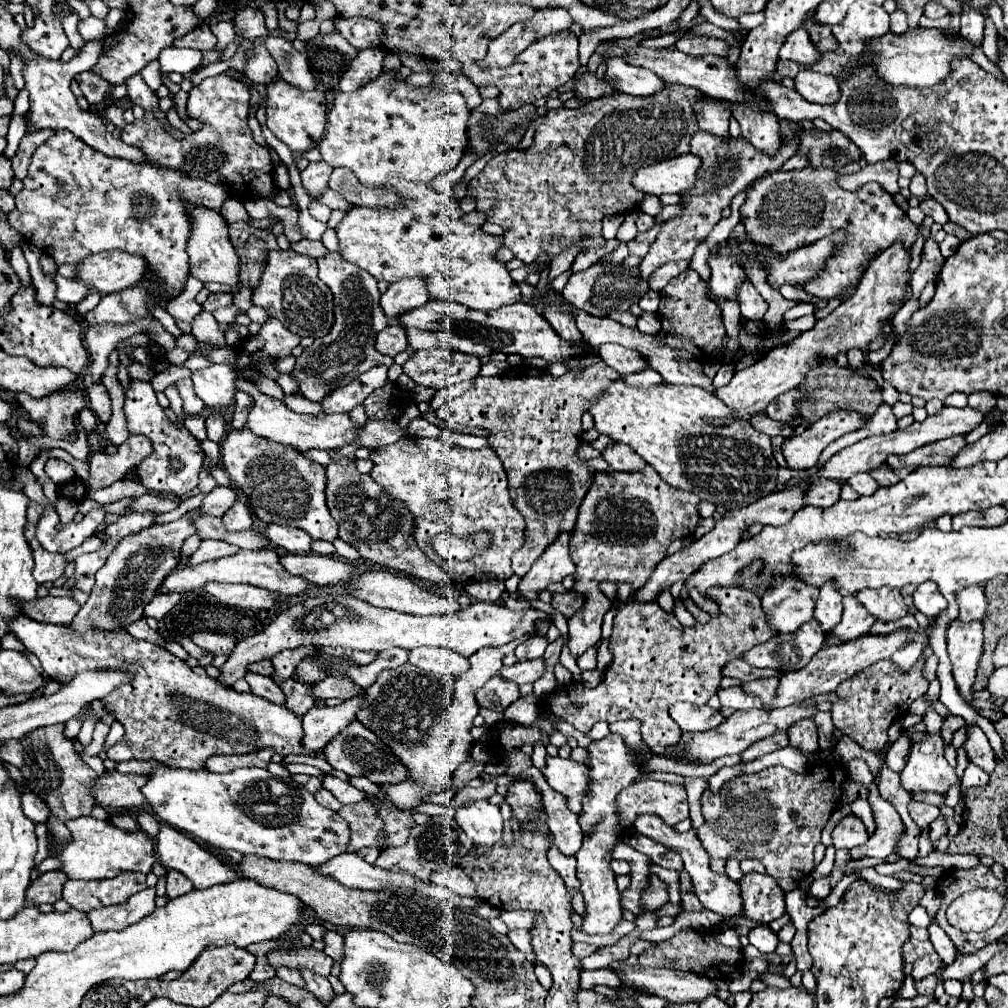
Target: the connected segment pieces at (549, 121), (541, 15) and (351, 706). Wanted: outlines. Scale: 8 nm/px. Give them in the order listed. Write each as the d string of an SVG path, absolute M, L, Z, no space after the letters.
M664 83L664 91L658 91L656 95L650 95L650 97L632 97L632 95L616 91L616 95L596 99L596 101L592 101L592 103L588 103L580 109L550 109L548 115L544 117L544 121L536 127L532 147L526 149L526 151L504 151L504 153L494 155L488 161L488 165L484 167L484 171L468 183L466 195L476 199L476 211L486 213L490 223L502 225L506 229L506 235L502 235L502 243L504 243L504 247L510 247L510 251L514 253L516 259L520 259L528 265L528 263L534 263L538 259L540 251L556 255L564 249L564 239L570 241L570 237L582 237L584 233L588 235L588 233L596 233L596 229L602 229L602 219L606 215L624 213L624 211L630 211L630 209L634 211L634 209L640 207L640 203L644 201L646 195L632 187L632 175L636 175L636 171L644 165L650 165L654 161L658 163L658 161L664 161L664 159L672 159L676 155L684 155L684 153L690 151L690 139L696 133L696 113L692 111L692 105L696 103L696 99L702 99L702 97L704 95L700 91L696 91L694 87L684 87L684 85L678 85L678 83Z
M548 9L548 11L536 11L530 21L514 23L508 31L498 35L490 47L488 57L482 59L480 67L510 67L530 43L542 39L544 35L568 31L572 25L572 17L562 9Z
M364 689L360 695L346 699L344 703L336 707L318 707L314 705L306 715L304 715L304 747L312 751L324 749L332 737L336 737L352 719L356 719L356 713L364 705Z

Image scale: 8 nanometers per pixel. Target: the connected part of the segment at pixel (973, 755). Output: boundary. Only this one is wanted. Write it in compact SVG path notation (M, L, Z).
M966 725L966 729L968 729L968 737L964 741L964 749L966 749L968 761L978 765L986 773L992 773L996 767L996 759L988 743L988 737L984 735L984 731L978 725Z

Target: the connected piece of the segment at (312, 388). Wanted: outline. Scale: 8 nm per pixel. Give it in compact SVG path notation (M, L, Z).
M326 253L318 261L318 277L330 287L334 293L334 327L322 339L316 339L304 353L296 359L294 375L300 381L298 393L310 401L320 401L326 393L348 385L360 373L376 367L394 363L392 357L380 355L374 347L376 335L388 325L384 319L384 311L380 311L380 291L376 287L376 279L360 269L354 263L348 263L340 257L340 253Z

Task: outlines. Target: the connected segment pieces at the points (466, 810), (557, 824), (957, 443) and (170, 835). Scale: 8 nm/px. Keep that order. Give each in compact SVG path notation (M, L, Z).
M474 801L454 811L454 819L476 847L494 847L502 839L500 807L488 801Z
M528 771L528 779L534 779L536 787L544 797L544 811L548 815L548 829L554 835L558 849L564 855L574 855L582 847L582 827L578 823L578 815L568 811L568 803L564 803L562 795L556 795L552 787L548 787L546 779L538 775L538 771Z
M954 435L952 439L942 439L936 443L928 443L908 455L890 455L886 463L890 467L918 467L918 465L948 465L952 459L966 447L964 435Z
M162 825L156 837L156 855L166 869L176 869L188 877L194 889L236 879L236 873L228 865L220 863L210 851L168 825Z

